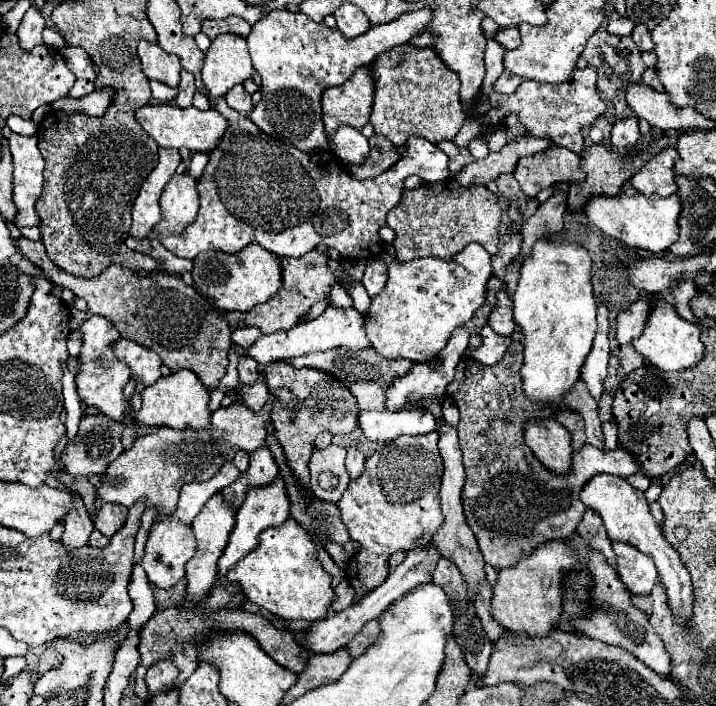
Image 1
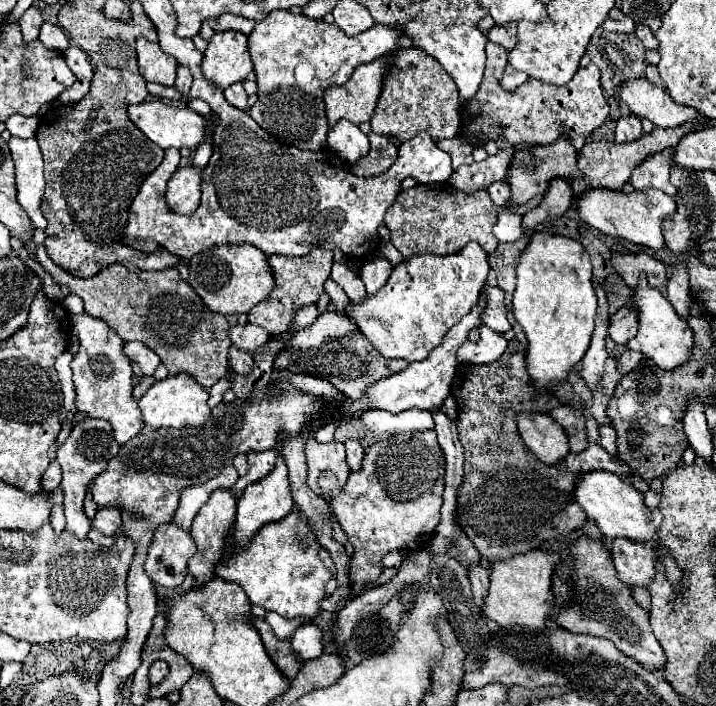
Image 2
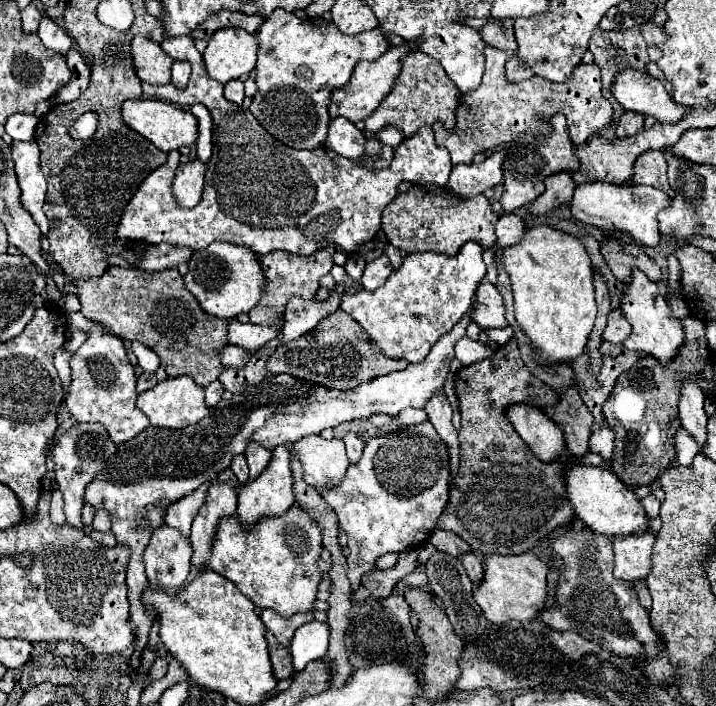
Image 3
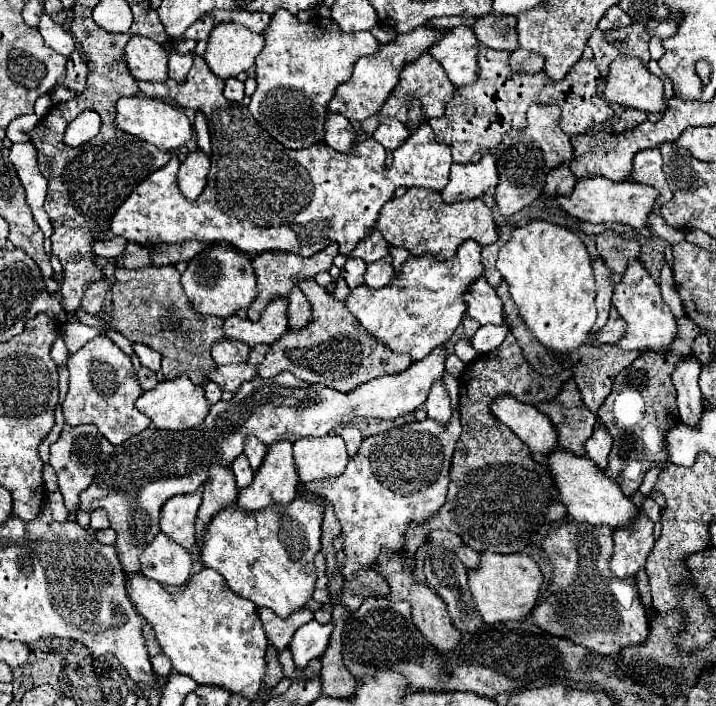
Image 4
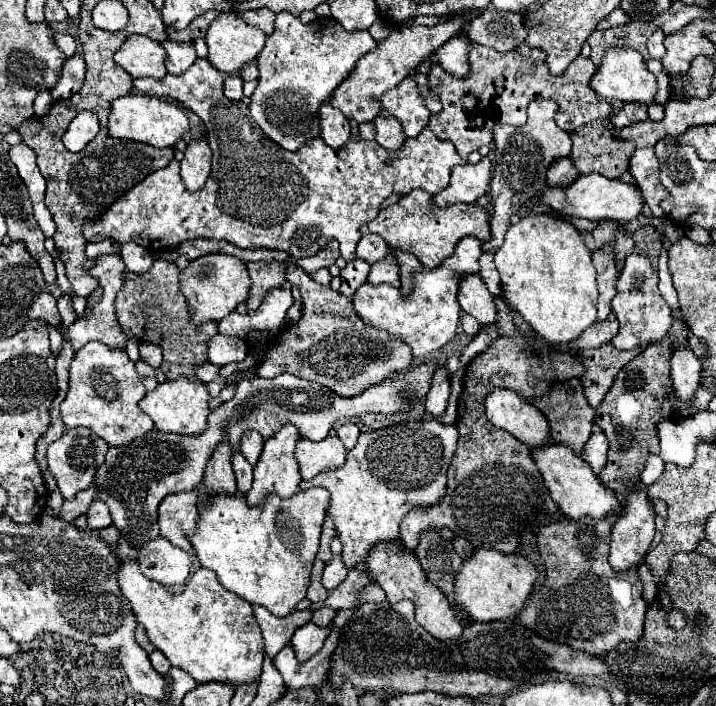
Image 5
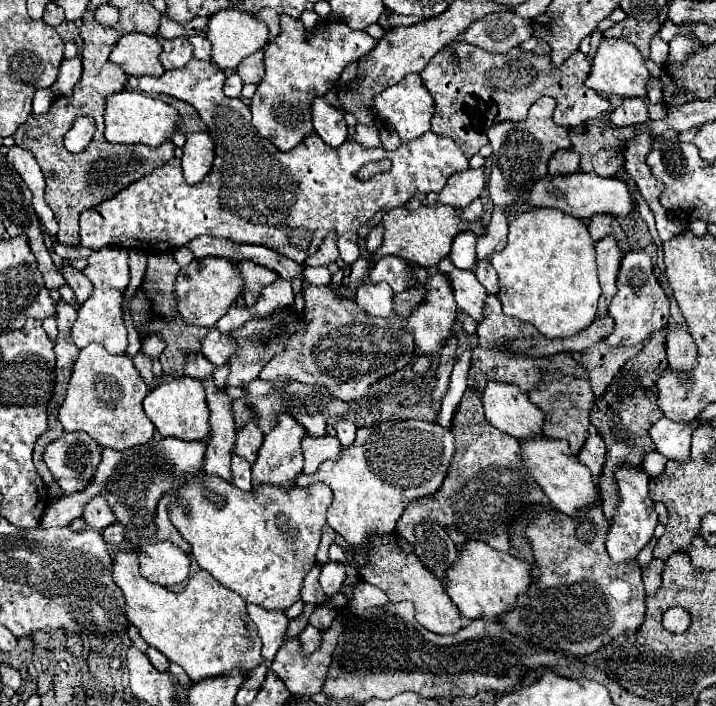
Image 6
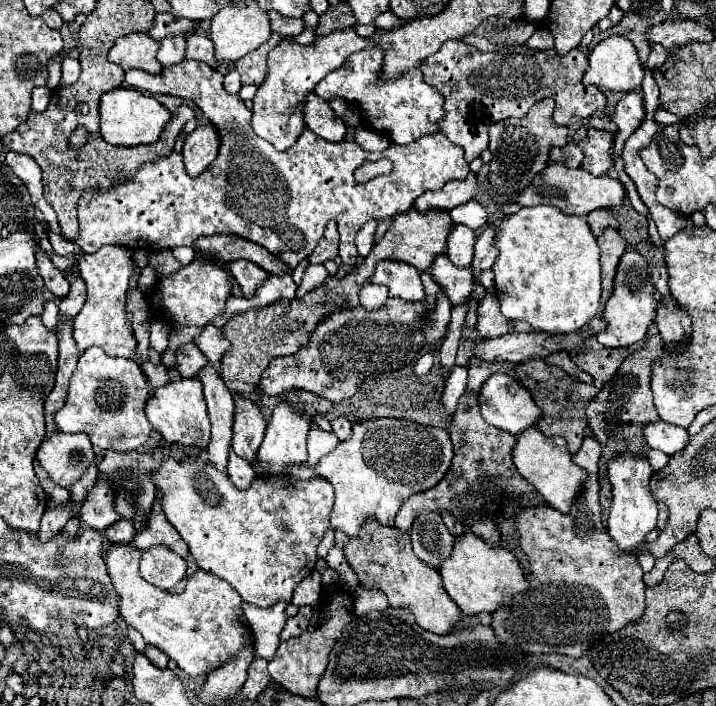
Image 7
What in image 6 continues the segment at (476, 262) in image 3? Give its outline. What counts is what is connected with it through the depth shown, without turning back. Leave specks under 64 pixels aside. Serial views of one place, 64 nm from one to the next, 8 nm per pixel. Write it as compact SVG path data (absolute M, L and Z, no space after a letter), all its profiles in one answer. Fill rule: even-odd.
M470 230L456 234L448 256L454 266L462 270L472 270L476 266L476 234ZM442 274L430 276L426 300L408 318L408 332L414 334L418 352L432 354L444 346L456 320L456 310L448 278ZM362 284L356 290L356 304L370 316L390 318L392 312L392 288L388 284Z

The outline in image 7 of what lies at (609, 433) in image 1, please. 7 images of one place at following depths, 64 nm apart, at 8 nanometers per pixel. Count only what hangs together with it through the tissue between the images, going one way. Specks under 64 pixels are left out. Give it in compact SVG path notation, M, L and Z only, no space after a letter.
M586 436L572 460L586 470L588 478L568 514L552 506L534 506L522 508L514 516L520 548L530 562L528 590L512 596L510 604L492 612L490 626L502 644L526 654L556 652L578 658L602 634L616 632L644 614L644 572L636 556L616 554L616 544L602 524L598 502L600 444L596 438Z

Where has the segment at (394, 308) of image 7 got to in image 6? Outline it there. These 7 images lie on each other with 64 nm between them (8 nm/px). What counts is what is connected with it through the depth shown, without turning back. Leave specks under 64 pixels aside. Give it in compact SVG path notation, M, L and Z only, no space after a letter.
M416 264L410 266L418 276L422 276L422 280L418 280L420 288L412 288L394 296L394 318L390 320L368 318L360 306L346 298L338 298L330 286L310 286L304 282L306 326L288 340L288 348L284 352L276 354L276 358L262 368L260 378L272 382L274 386L284 386L292 380L322 386L334 398L350 402L368 394L372 384L376 384L380 378L406 368L416 350L412 334L404 330L406 318L424 300L426 282L430 278L426 268Z

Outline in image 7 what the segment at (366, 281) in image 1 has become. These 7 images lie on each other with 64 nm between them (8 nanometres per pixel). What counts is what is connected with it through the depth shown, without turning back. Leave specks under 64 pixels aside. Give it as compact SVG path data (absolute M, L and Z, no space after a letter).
M394 260L378 262L376 272L370 282L388 286L390 296L404 298L406 302L416 302L416 300L426 298L420 272L404 262L394 262Z

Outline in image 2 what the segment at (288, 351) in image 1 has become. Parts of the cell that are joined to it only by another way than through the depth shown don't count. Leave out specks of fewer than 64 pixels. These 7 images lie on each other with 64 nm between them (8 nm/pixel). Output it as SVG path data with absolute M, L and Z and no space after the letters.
M326 312L312 326L298 330L284 348L308 350L308 348L322 346L328 340L334 340L334 338L340 338L340 336L350 336L356 330L358 330L356 322L352 318L348 318L346 314Z

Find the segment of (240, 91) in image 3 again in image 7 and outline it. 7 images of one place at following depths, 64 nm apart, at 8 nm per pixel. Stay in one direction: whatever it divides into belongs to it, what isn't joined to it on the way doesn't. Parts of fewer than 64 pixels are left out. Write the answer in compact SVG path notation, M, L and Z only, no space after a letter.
M230 68L226 74L224 74L224 88L226 88L226 92L228 94L238 94L240 92L240 74L234 70L234 68Z

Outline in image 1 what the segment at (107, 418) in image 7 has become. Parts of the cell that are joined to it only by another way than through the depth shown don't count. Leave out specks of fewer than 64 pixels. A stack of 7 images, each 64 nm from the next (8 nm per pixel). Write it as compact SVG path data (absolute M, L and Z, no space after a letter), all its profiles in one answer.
M88 316L84 324L80 326L82 332L82 352L78 356L78 372L76 372L76 388L80 402L84 406L94 406L98 408L100 414L120 422L124 426L122 430L122 446L130 448L132 440L136 438L136 420L130 416L130 402L124 398L124 388L130 382L130 370L124 362L116 358L112 352L112 344L120 338L118 330L108 322L104 316Z

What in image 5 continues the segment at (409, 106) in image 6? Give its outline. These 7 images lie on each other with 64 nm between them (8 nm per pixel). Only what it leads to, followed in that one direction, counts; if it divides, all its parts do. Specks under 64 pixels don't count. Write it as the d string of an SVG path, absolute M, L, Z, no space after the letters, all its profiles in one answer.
M406 78L402 80L396 88L388 90L382 98L380 104L386 112L390 112L394 118L398 118L398 122L404 128L404 134L408 138L418 136L426 126L428 126L428 118L430 118L430 110L426 108L426 102L414 82L414 78Z

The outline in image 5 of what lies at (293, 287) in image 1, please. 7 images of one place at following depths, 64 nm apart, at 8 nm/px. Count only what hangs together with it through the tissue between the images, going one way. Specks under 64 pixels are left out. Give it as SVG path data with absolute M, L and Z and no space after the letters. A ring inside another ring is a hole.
M330 240L330 242L326 244L326 248L322 248L316 256L312 256L312 258L302 258L302 260L294 260L294 262L300 264L300 266L310 274L310 272L314 272L314 270L332 266L338 256L340 256L340 252L338 252L338 242L336 242L336 240ZM246 262L246 268L252 280L246 306L248 312L254 312L270 288L286 282L286 272L280 262Z

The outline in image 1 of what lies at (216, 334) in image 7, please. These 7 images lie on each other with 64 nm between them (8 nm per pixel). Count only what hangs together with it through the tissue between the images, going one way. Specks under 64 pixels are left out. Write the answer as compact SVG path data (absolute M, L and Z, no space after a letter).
M248 356L238 358L238 374L242 384L254 384L258 380L258 362Z

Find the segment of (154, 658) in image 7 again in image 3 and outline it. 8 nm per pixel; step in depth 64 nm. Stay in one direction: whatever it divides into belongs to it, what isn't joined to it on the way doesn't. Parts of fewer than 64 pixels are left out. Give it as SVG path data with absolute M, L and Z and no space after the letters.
M156 658L156 660L152 662L148 674L150 674L152 680L160 680L160 678L166 676L166 672L168 672L168 660L166 660L166 658Z

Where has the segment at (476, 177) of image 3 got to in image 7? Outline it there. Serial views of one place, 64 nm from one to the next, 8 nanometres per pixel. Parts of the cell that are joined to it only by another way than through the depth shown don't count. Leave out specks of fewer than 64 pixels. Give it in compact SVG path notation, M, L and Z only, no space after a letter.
M470 172L464 180L460 182L448 182L442 190L436 192L424 192L414 208L418 212L428 212L428 210L452 210L454 206L466 204L468 200L472 200L472 196L476 194L478 182L476 182L476 174Z

